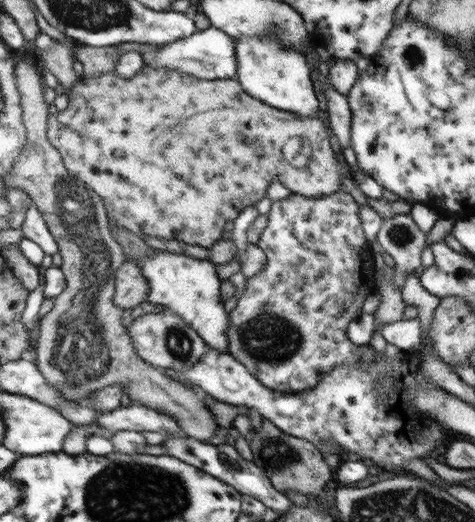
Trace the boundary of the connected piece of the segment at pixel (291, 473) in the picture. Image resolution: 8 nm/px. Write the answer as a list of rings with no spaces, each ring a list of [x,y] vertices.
[[[263,418],[260,427],[254,430],[250,449],[255,465],[266,471],[277,491],[298,491],[304,496],[319,497],[319,493],[331,478],[331,470],[323,461],[323,453],[313,442],[283,433],[283,430],[269,419]]]

